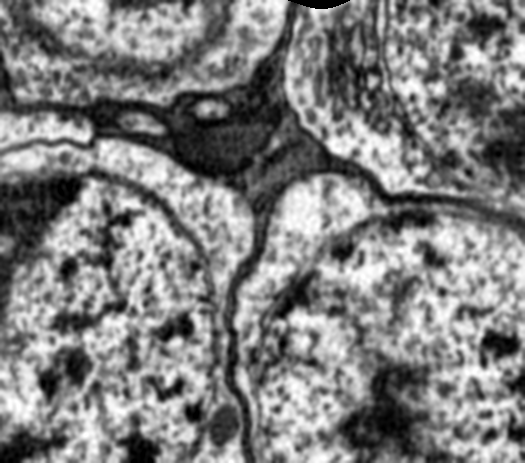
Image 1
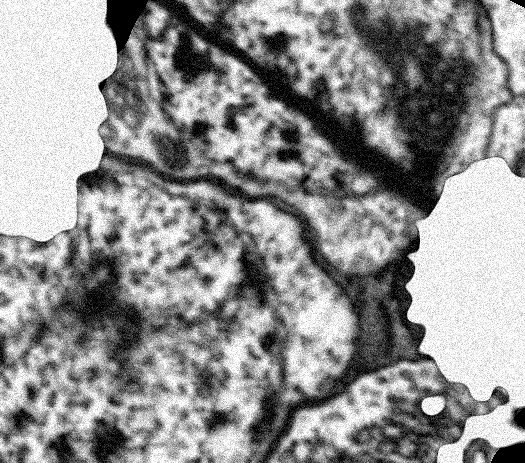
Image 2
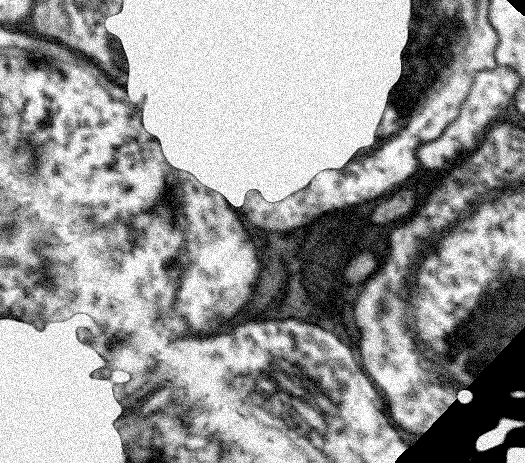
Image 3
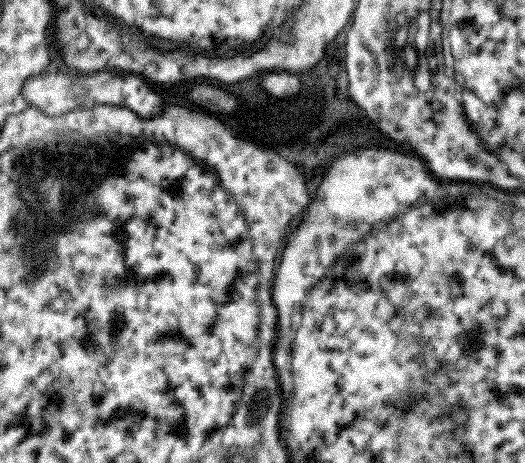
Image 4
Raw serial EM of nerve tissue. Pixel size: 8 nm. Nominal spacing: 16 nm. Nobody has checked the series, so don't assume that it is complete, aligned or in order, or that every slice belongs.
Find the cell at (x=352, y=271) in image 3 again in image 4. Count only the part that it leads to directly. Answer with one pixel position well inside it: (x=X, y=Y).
(x=280, y=85)

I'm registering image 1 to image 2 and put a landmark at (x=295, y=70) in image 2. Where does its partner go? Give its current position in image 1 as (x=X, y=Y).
(x=62, y=352)

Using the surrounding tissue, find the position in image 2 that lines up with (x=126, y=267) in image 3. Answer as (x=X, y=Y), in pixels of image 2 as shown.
(x=228, y=354)

